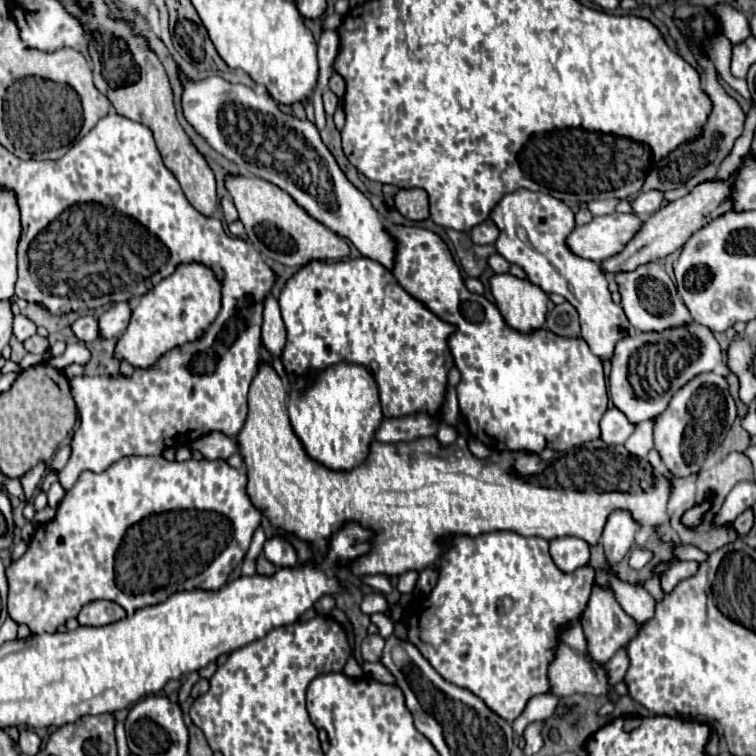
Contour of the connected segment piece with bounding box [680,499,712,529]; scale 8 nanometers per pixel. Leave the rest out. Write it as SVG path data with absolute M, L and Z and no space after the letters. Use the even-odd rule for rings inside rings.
M706 499L706 501L702 501L702 503L698 503L698 505L694 505L694 507L690 507L682 517L680 517L680 523L684 525L684 527L698 527L700 523L702 523L702 517L706 515L706 511L712 507L712 501L710 499Z

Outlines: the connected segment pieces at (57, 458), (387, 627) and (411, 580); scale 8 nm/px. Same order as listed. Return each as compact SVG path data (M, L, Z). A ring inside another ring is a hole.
M68 445L62 447L62 449L58 449L58 453L54 455L54 459L52 459L52 463L50 463L50 471L62 471L62 467L64 467L66 461L68 461L68 457L70 457L70 447L68 447Z
M374 613L370 616L370 620L372 623L376 623L376 625L378 625L380 635L382 635L384 639L388 639L388 637L394 633L394 625L392 625L392 621L390 621L390 617L388 617L388 615Z
M406 571L406 573L402 573L400 579L398 579L398 591L400 593L412 593L416 581L418 581L418 571Z

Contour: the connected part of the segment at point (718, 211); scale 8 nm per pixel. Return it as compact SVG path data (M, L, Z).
M730 177L728 181L700 183L686 197L664 205L660 211L656 211L650 219L646 219L642 223L638 233L630 239L630 243L620 253L602 261L602 269L610 275L616 275L622 271L634 271L638 265L658 261L658 259L674 253L676 249L680 249L692 237L692 233L706 227L710 221L714 221L716 217L724 215L730 209L730 181L734 181L734 177Z

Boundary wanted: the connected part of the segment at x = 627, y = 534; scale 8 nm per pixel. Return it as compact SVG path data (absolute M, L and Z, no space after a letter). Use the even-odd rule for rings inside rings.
M616 509L610 513L604 533L600 537L604 551L606 551L608 569L614 569L614 565L620 563L620 559L628 553L630 545L634 543L634 535L636 535L638 527L640 525L634 521L630 511Z

